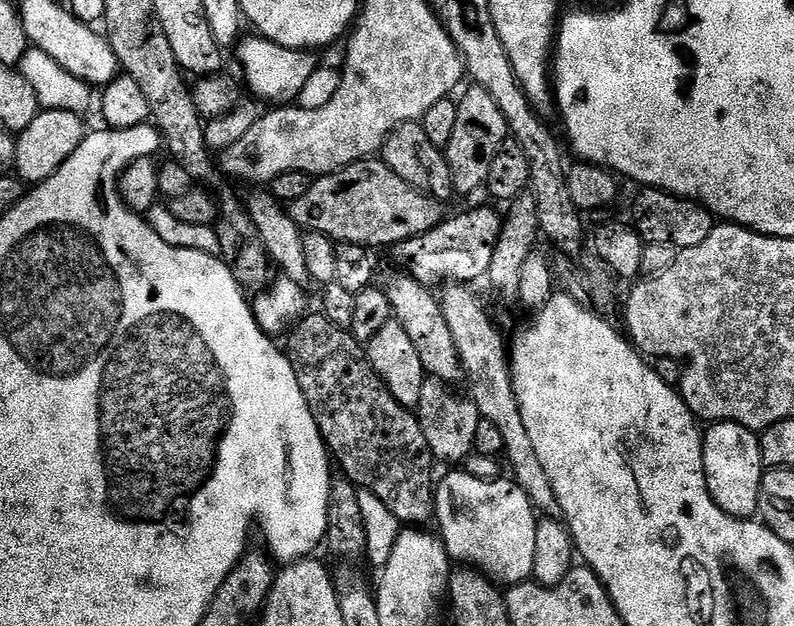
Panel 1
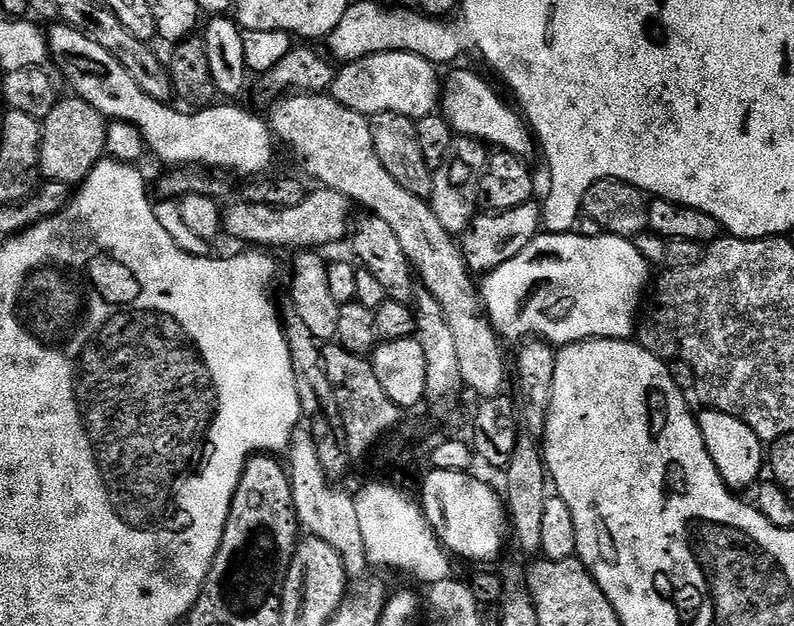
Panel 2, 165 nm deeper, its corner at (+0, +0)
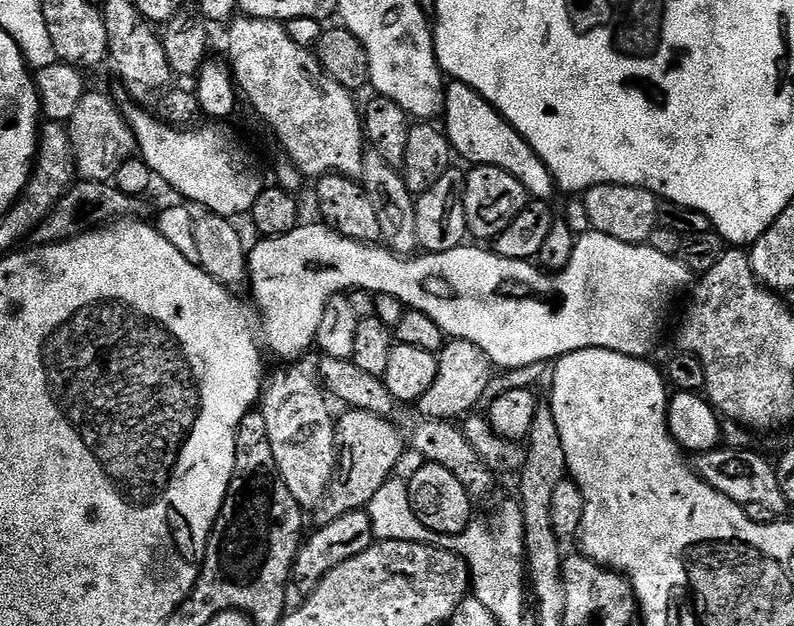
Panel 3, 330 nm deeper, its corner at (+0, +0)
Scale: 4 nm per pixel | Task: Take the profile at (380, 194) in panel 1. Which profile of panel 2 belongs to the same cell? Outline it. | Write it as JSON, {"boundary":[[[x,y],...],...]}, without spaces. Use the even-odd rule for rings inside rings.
{"boundary":[[[323,186],[309,191],[298,202],[298,206],[275,208],[269,204],[253,202],[253,204],[232,204],[223,213],[223,231],[229,232],[244,246],[255,246],[260,250],[272,248],[292,248],[291,250],[312,250],[315,244],[336,244],[347,237],[350,232],[350,201],[340,193]]]}

